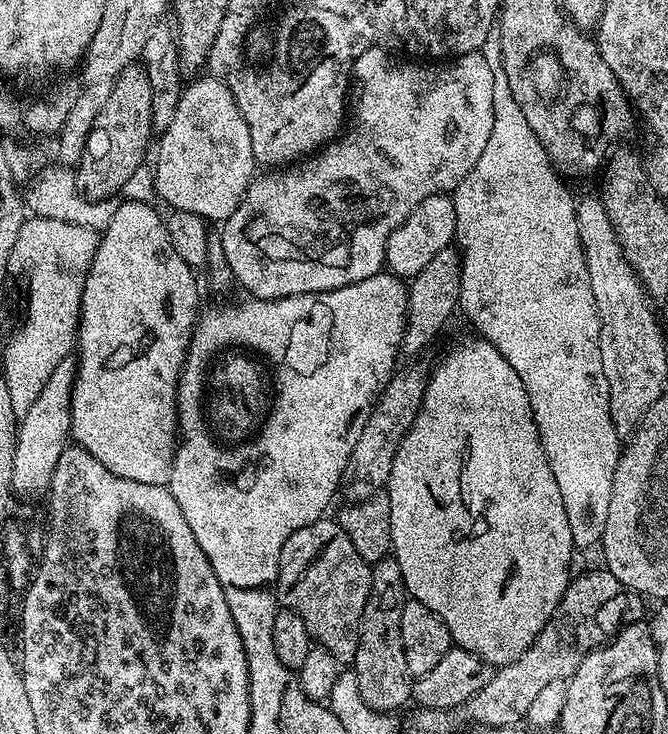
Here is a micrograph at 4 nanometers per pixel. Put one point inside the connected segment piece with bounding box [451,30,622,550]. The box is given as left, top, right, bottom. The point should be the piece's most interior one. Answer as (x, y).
(524, 285)

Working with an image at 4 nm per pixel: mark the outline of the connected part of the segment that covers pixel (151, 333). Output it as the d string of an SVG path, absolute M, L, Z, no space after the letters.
M124 200L116 208L116 213L107 220L102 228L100 245L92 259L88 276L84 280L84 289L80 299L80 326L78 329L78 363L76 381L72 392L72 431L71 439L79 447L85 448L91 456L98 458L106 470L134 482L167 485L168 476L172 473L172 460L176 457L178 443L178 417L176 414L176 387L180 381L180 368L184 365L184 354L188 351L188 338L192 334L192 325L196 322L196 280L194 270L174 251L168 241L168 225L163 215L152 209L151 203Z

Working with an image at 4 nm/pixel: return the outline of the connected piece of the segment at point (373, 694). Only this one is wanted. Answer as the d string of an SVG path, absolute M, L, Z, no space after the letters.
M395 558L379 560L378 563L371 565L371 569L370 594L362 610L356 656L350 664L356 674L362 702L366 702L370 710L396 714L404 703L412 700L414 683L414 678L406 666L406 650L402 650L400 627L402 610L406 603L404 579Z

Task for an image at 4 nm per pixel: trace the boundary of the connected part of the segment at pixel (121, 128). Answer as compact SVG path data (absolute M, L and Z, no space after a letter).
M135 63L124 68L118 82L114 82L110 98L102 105L98 118L94 118L94 126L86 138L82 158L75 169L76 185L87 200L105 202L112 195L120 194L130 174L145 163L144 155L150 152L148 139L152 140L153 136L150 78L146 78L143 66Z

